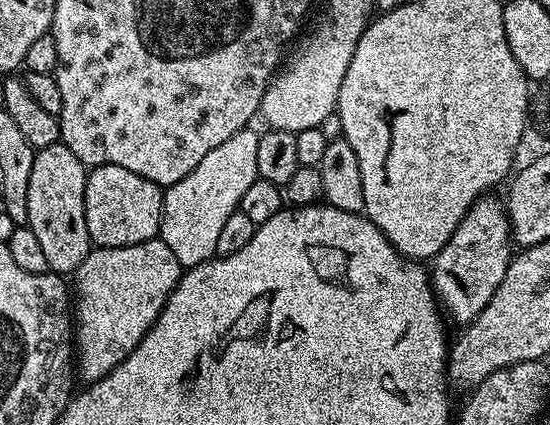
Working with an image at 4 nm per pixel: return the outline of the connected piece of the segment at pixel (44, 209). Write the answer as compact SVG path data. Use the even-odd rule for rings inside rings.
M63 144L34 152L31 183L27 183L27 227L35 231L50 270L62 275L76 273L91 248L85 214L86 176L87 167Z

